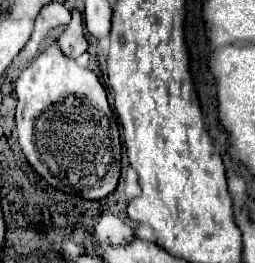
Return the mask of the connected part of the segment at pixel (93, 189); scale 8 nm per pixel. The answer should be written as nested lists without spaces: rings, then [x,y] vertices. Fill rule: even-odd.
[[[54,44],[16,80],[16,130],[24,156],[54,188],[86,200],[110,194],[120,176],[120,134],[100,78],[66,58]]]

